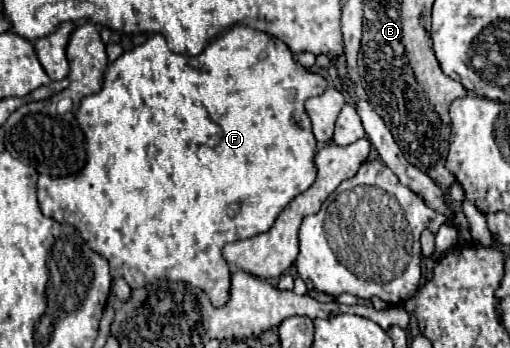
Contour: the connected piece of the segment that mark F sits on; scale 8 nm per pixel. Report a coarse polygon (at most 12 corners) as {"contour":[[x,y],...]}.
{"contour":[[260,30],[164,36],[38,178],[132,288],[228,302],[228,242],[316,180],[324,76]]}

